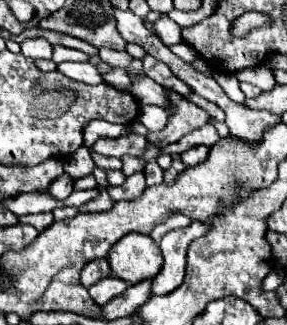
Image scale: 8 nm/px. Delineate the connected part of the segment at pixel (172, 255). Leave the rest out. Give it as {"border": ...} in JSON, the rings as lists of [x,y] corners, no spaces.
{"border":[[[189,227],[175,229],[161,239],[161,251],[163,251],[165,263],[159,277],[151,281],[151,297],[167,295],[183,283],[187,247],[189,247]]]}

